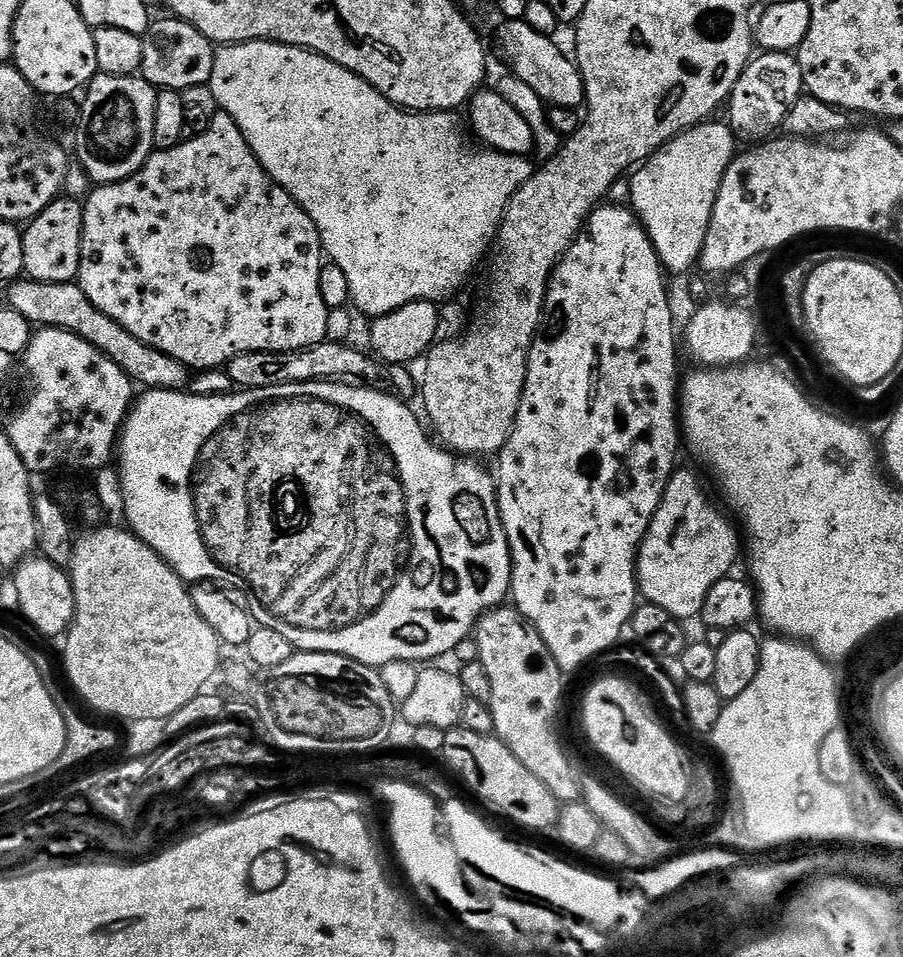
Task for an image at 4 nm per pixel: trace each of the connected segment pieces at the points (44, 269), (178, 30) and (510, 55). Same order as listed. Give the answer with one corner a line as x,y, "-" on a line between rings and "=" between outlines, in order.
57,198
32,220
27,221
22,235
24,245
23,275
38,282
73,283
80,274
82,254
82,230
84,229
84,205
76,198
=
179,18
149,23
142,39
142,66
139,75
157,90
185,92
190,86
211,85
217,49
193,24
=
504,20
496,32
496,46
502,61
509,66
511,75
521,78
540,100
551,107
575,108
585,103
584,80
575,61
562,52
553,37
531,29
524,20

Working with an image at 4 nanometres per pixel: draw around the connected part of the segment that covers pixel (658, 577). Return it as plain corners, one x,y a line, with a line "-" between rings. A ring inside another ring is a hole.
673,471
672,477
660,500
658,510
652,516
648,533
640,543
640,553
636,556
636,582
638,592
647,603
662,606
662,610
674,614
681,622
696,620
702,606
706,602
706,594
710,594
710,586
723,580
733,571
736,559
742,556
742,536
737,525
730,519
729,513
723,507
712,504
704,484
692,472

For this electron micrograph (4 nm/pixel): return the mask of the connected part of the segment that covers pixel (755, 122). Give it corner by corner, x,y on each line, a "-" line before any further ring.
762,52
749,61
744,68
742,75
739,76
738,82
728,99
728,123
739,141
746,141
746,144
754,144
769,139
775,132
781,129
784,120
790,110
803,95
804,79
799,59
793,53
787,52

